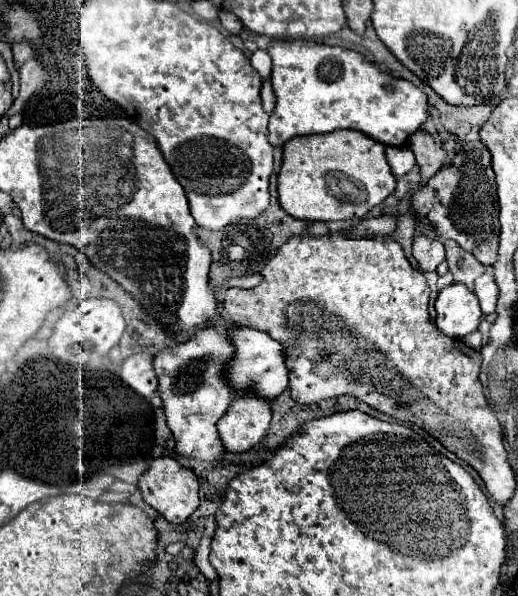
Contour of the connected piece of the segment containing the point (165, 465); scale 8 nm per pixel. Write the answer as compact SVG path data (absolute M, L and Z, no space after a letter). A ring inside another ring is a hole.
M174 456L152 458L148 470L140 476L138 488L142 498L172 524L182 524L192 514L192 510L198 508L198 478L192 468L182 466Z

